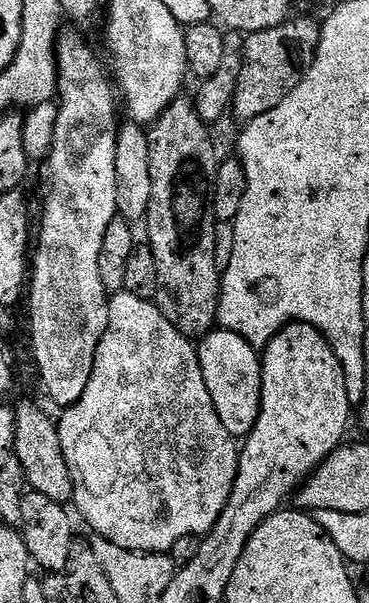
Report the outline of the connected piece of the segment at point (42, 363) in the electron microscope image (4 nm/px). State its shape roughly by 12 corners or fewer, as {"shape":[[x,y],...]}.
{"shape":[[58,39],[30,341],[58,407],[108,327],[100,243],[119,216],[118,105]]}

